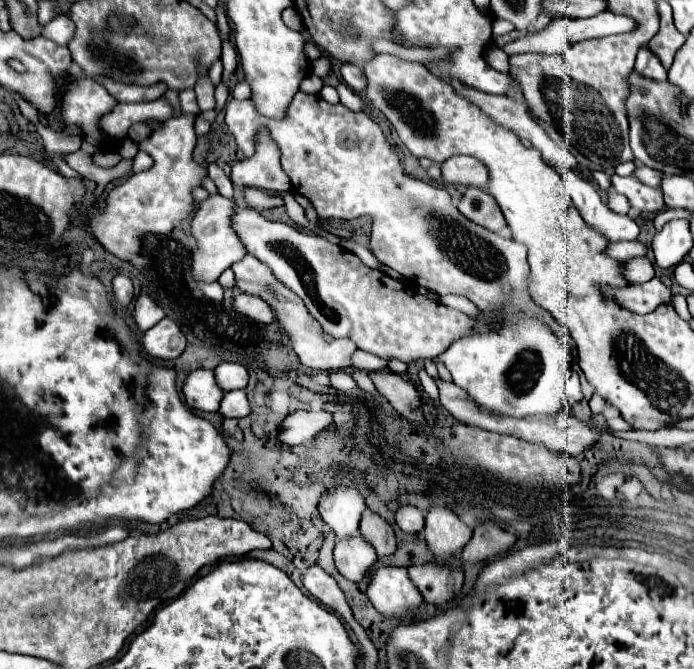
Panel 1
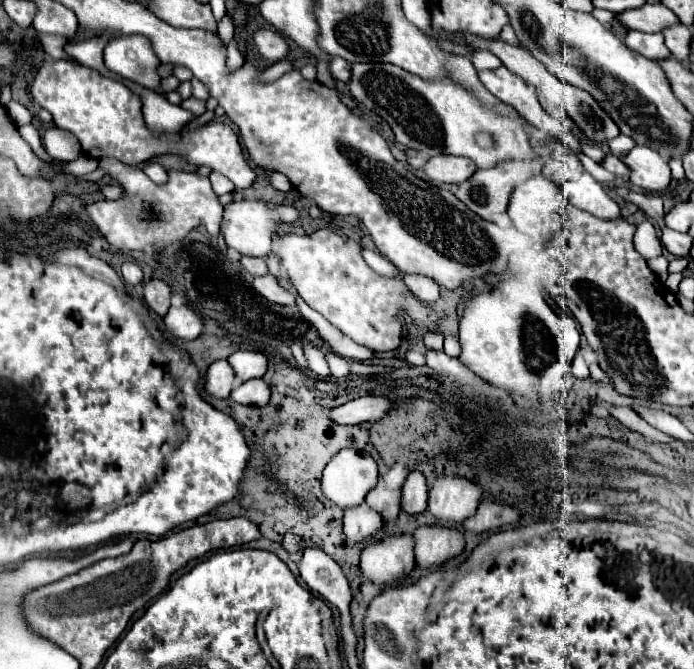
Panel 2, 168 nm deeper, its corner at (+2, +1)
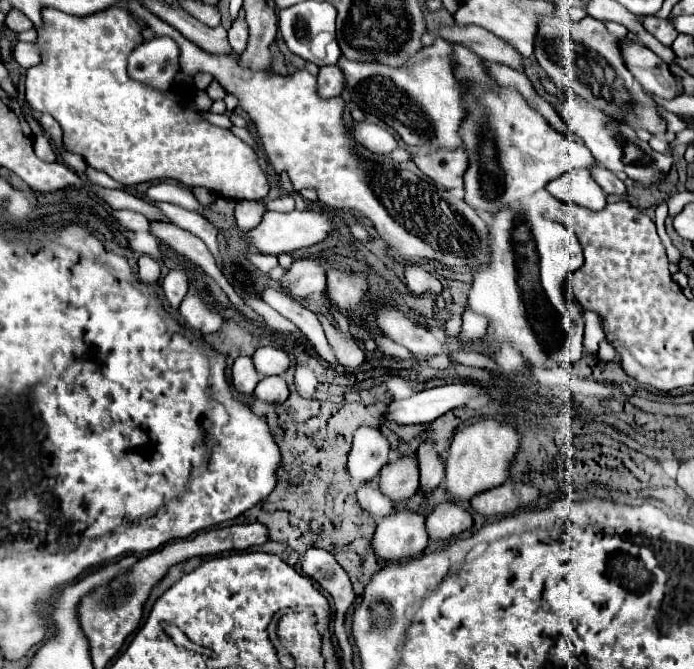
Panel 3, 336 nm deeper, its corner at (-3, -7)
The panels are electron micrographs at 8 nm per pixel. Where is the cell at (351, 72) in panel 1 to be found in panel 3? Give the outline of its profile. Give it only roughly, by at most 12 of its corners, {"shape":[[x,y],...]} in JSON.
{"shape":[[337,65],[321,67],[317,93],[323,99],[341,95],[343,73]]}

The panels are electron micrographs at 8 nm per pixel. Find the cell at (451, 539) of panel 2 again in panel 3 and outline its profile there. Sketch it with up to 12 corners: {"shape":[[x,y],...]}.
{"shape":[[443,501],[427,515],[431,539],[471,529],[471,511]]}

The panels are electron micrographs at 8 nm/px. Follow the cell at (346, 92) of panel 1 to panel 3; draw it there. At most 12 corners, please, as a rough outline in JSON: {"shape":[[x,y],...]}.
{"shape":[[301,1],[279,13],[287,47],[335,65],[335,7]]}

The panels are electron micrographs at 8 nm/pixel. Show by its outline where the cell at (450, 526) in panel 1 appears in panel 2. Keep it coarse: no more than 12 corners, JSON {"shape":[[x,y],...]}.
{"shape":[[458,477],[438,479],[428,511],[442,523],[462,525],[482,491]]}

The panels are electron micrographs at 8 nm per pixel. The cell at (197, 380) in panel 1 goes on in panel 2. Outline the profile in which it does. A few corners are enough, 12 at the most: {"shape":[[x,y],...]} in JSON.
{"shape":[[214,361],[204,391],[226,399],[234,385],[228,361]]}

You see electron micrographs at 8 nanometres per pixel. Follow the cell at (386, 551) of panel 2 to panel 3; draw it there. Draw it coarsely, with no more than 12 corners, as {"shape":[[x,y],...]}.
{"shape":[[401,507],[377,523],[373,549],[395,561],[421,555],[425,517]]}

